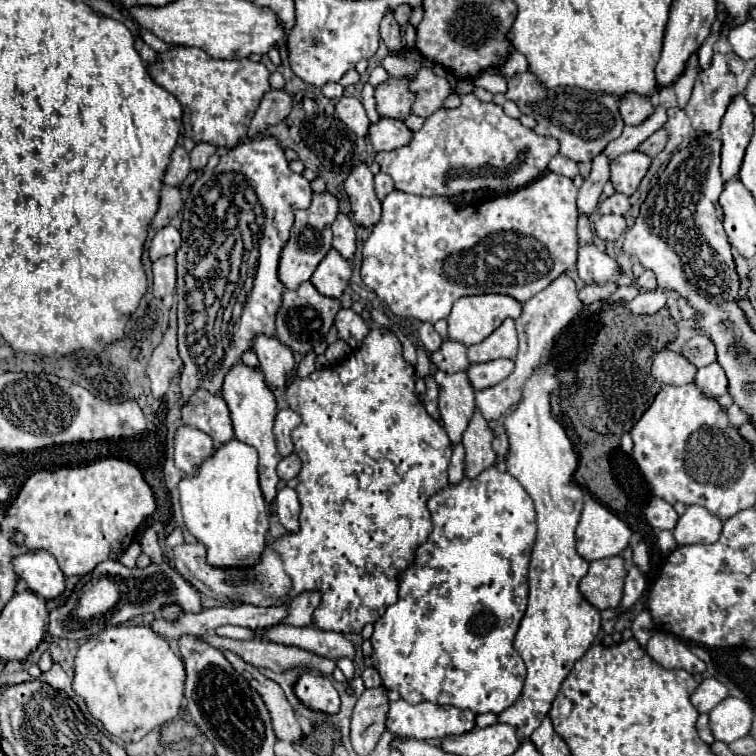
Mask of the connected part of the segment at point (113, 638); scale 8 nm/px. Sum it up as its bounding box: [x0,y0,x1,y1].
[74,626,184,742]

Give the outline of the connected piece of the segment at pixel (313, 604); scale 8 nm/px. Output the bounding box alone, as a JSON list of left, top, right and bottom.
[282,590,322,626]

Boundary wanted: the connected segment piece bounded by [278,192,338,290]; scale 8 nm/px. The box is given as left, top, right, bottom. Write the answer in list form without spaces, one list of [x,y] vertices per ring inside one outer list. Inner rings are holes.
[[[330,192],[314,194],[308,210],[296,210],[296,222],[290,232],[290,240],[288,240],[286,248],[282,250],[280,268],[278,268],[278,276],[286,288],[296,290],[302,282],[310,280],[310,276],[314,274],[320,260],[328,254],[328,250],[332,248],[330,224],[334,222],[336,214],[338,214],[338,200]]]

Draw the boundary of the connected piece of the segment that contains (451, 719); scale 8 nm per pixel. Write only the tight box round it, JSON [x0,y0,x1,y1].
[386,700,476,740]

